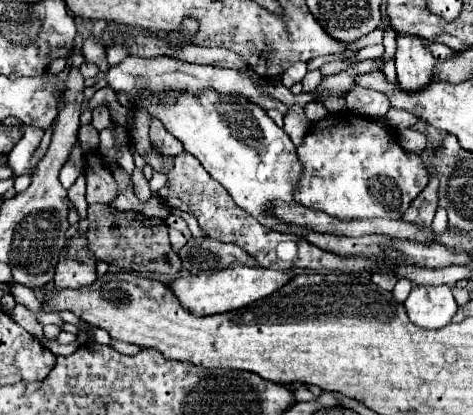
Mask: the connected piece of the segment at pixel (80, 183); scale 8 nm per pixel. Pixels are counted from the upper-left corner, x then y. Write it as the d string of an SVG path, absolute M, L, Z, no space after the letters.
M84 174L77 178L71 188L68 189L68 198L73 203L81 219L87 216L88 204L85 199L86 179Z

